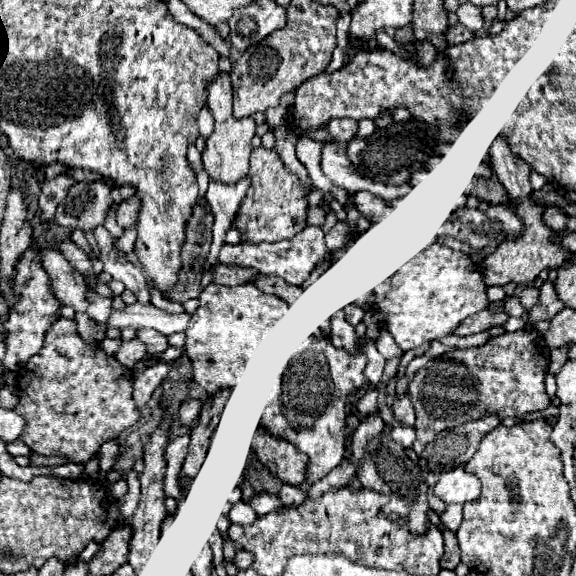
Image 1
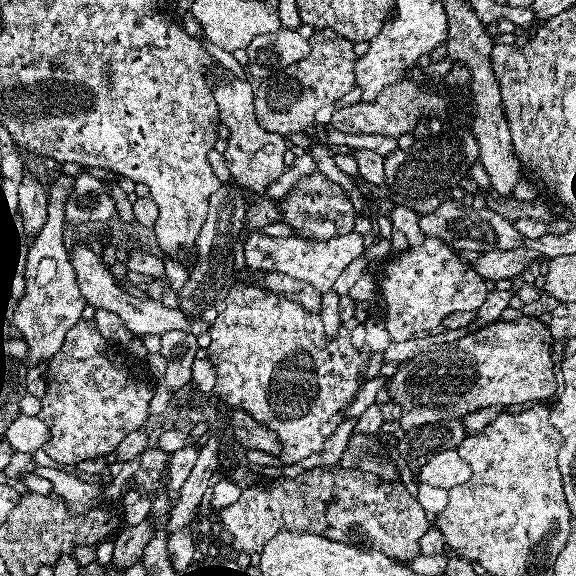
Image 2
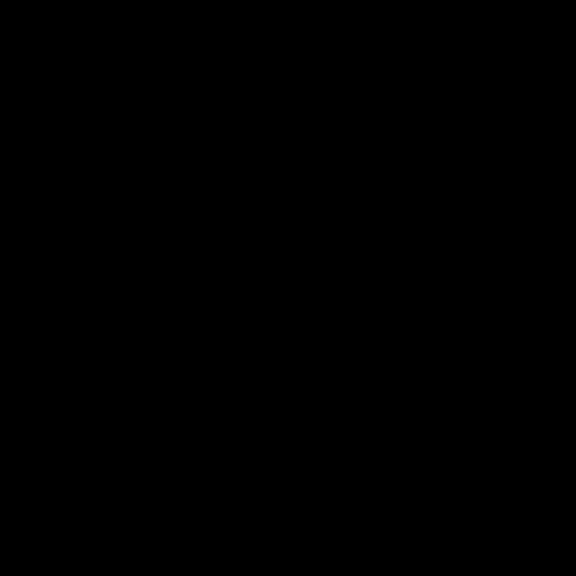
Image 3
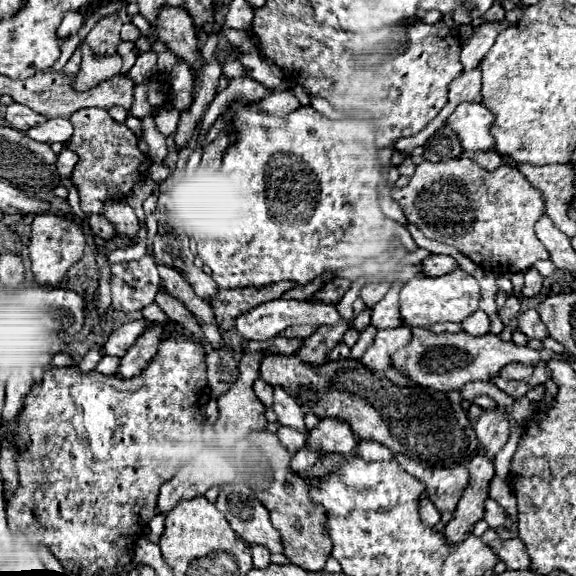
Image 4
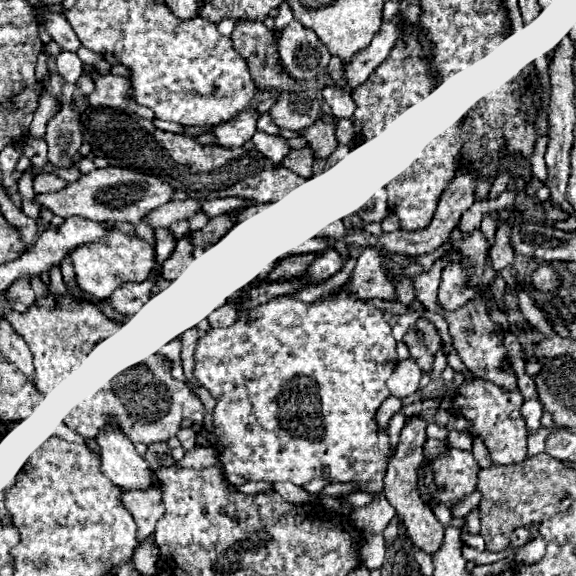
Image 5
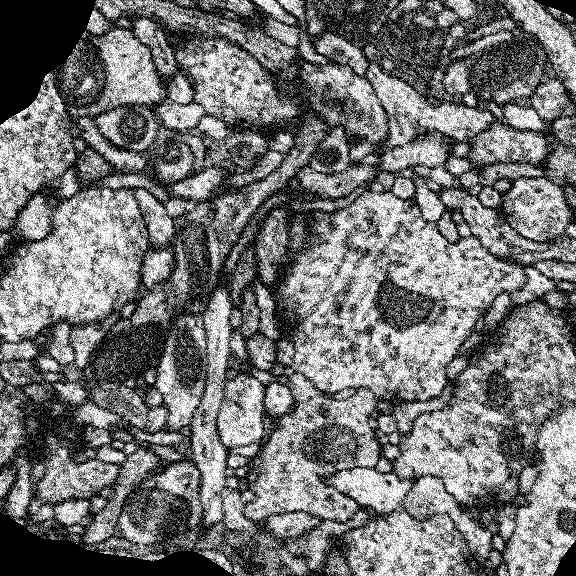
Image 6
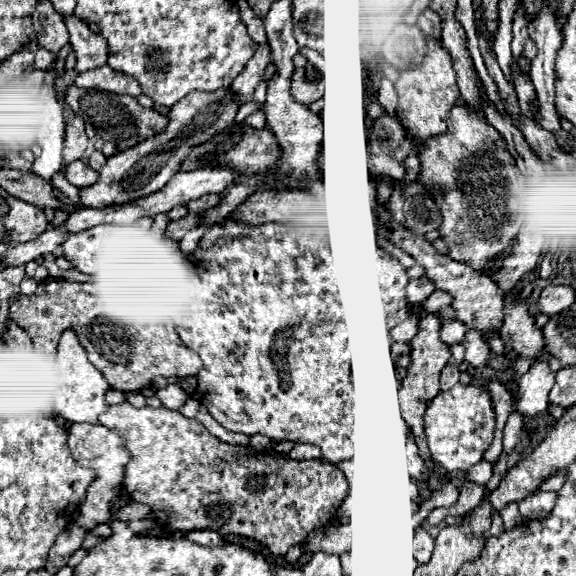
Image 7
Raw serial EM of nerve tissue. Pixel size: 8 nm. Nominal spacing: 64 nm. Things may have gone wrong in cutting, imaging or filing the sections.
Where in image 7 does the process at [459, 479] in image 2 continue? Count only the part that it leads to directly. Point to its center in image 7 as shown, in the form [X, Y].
[77, 386]

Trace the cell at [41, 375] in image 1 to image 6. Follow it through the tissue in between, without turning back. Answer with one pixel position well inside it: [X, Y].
[504, 142]

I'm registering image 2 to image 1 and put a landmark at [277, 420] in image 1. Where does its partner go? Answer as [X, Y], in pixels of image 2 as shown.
[263, 409]

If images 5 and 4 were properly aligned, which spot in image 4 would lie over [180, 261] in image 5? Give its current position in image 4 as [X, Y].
[373, 297]

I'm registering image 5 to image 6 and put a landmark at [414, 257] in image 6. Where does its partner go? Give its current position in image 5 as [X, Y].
[347, 388]

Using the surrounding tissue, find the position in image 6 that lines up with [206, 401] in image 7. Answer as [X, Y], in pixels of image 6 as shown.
[401, 400]

